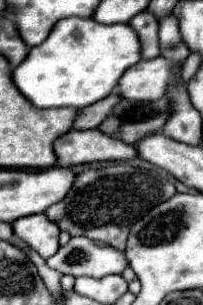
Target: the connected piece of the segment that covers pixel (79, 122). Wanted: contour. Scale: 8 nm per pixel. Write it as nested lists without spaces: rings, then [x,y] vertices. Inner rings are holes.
[[[110,93],[108,97],[96,101],[94,105],[80,109],[74,119],[74,129],[96,129],[96,125],[100,125],[100,121],[104,121],[104,117],[108,115],[108,109],[112,109],[112,105],[116,105],[116,101],[120,101],[120,97],[116,93]]]

